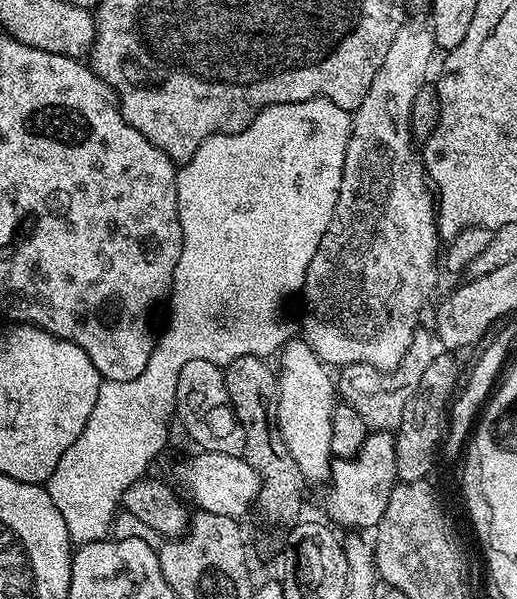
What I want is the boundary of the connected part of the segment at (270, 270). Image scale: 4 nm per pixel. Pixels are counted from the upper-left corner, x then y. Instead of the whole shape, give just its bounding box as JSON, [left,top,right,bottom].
[46,97,352,549]

